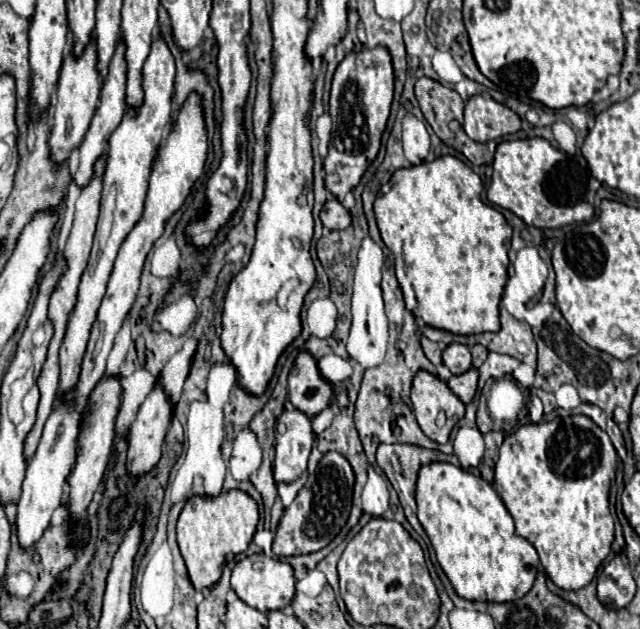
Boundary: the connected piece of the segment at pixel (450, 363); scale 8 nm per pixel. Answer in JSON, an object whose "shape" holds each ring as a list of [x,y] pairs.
{"shape":[[[450,343],[442,353],[442,361],[452,371],[452,375],[466,373],[472,367],[470,349],[466,345],[460,345],[460,343]]]}

